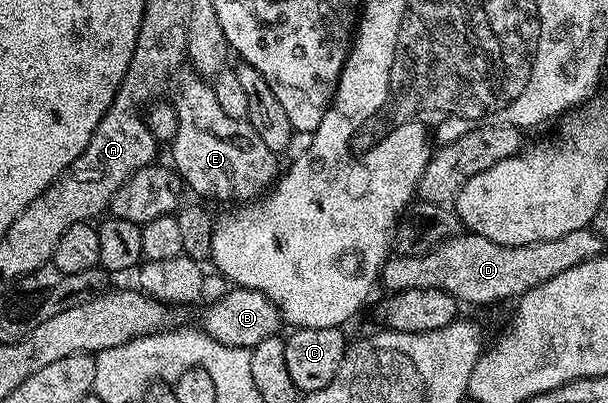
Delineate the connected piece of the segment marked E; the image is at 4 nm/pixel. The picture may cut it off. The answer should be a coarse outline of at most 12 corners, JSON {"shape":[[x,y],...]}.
{"shape":[[211,85],[170,98],[179,181],[224,204],[263,195],[276,155]]}

